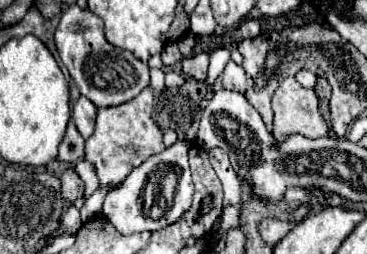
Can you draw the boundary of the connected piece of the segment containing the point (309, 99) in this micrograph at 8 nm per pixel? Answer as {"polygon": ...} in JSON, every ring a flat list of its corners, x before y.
{"polygon":[[287,77,273,95,275,137,287,133,301,133,311,139,327,137,329,127,321,117,317,103,319,99,313,89,305,89,293,77]]}

